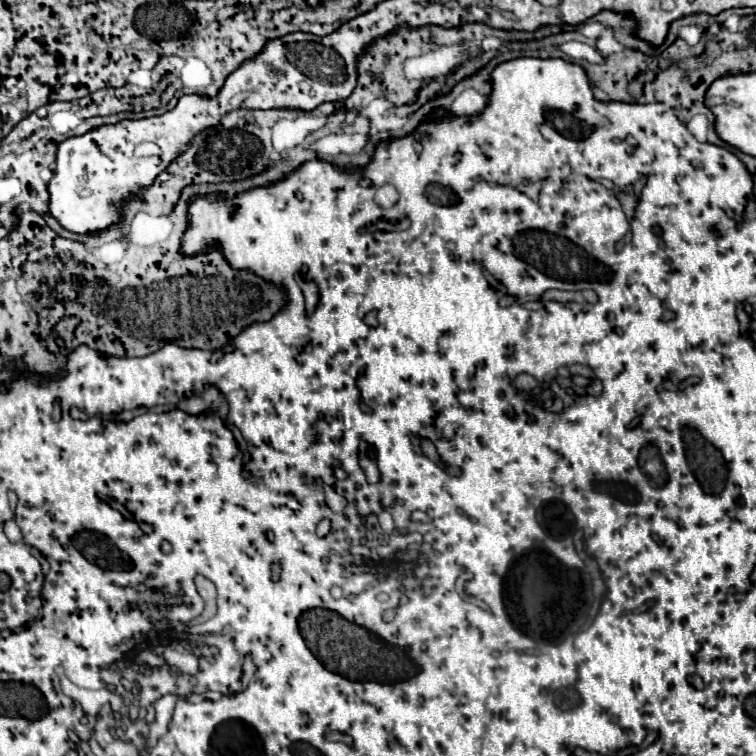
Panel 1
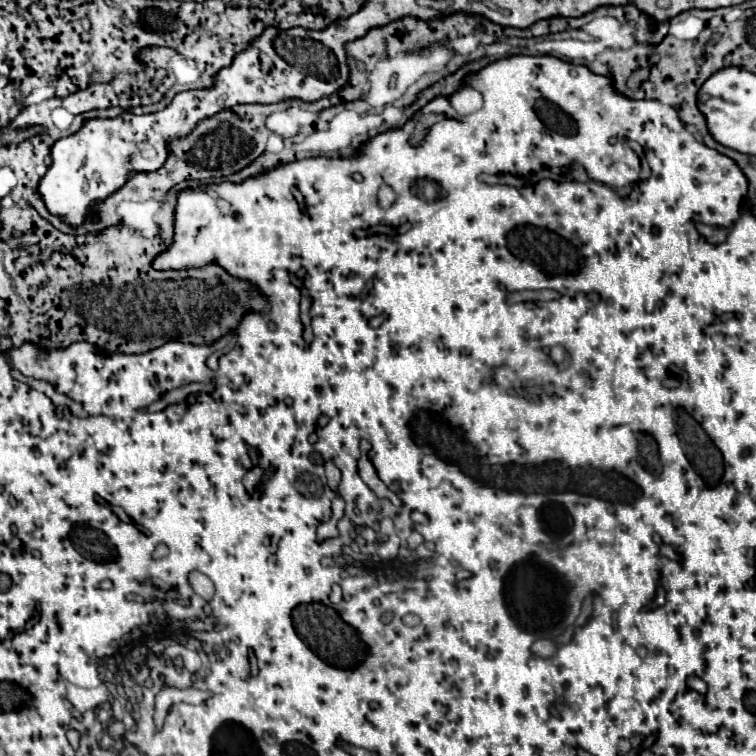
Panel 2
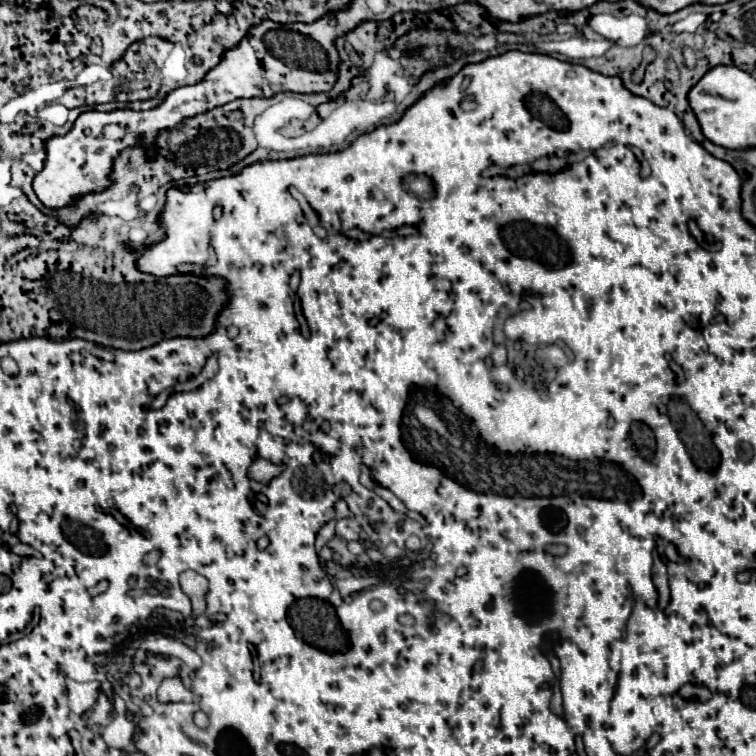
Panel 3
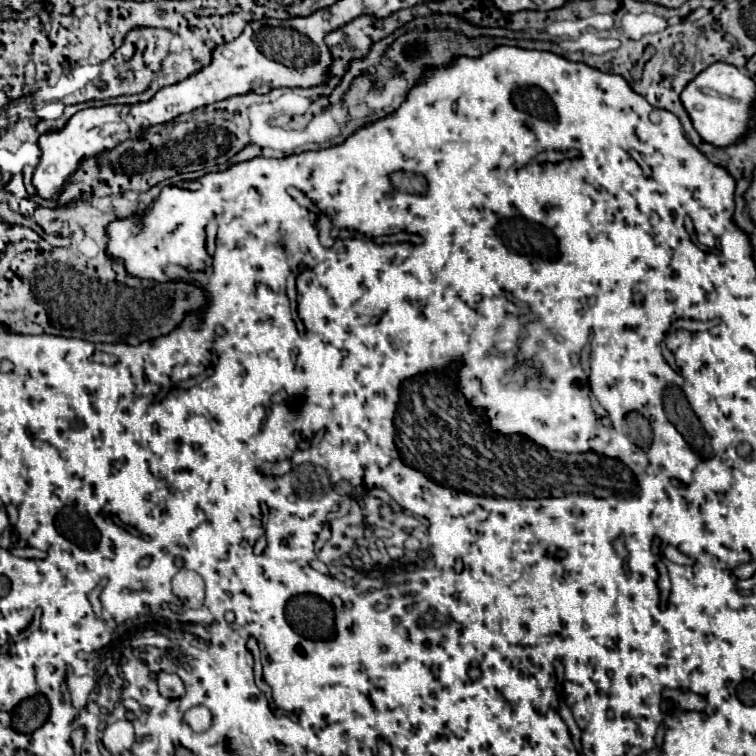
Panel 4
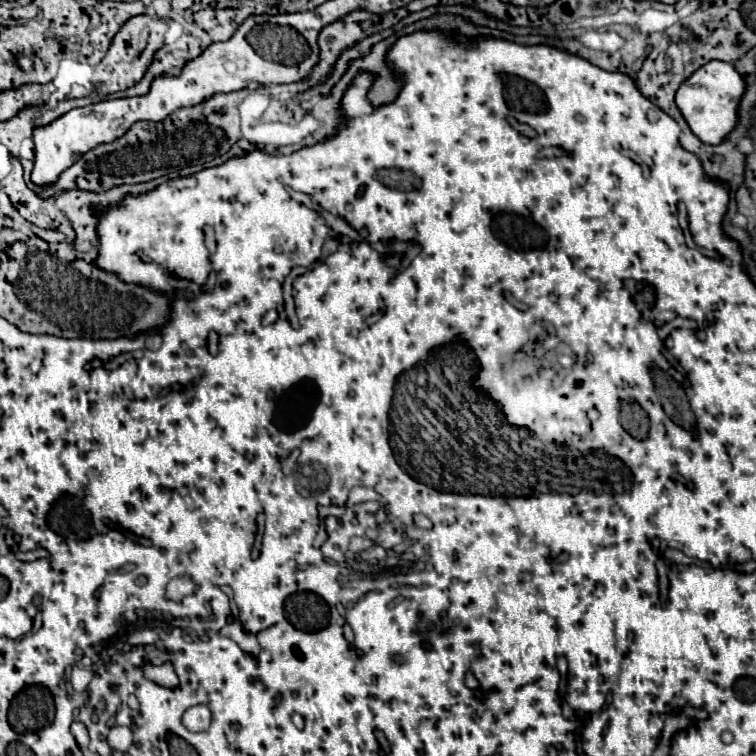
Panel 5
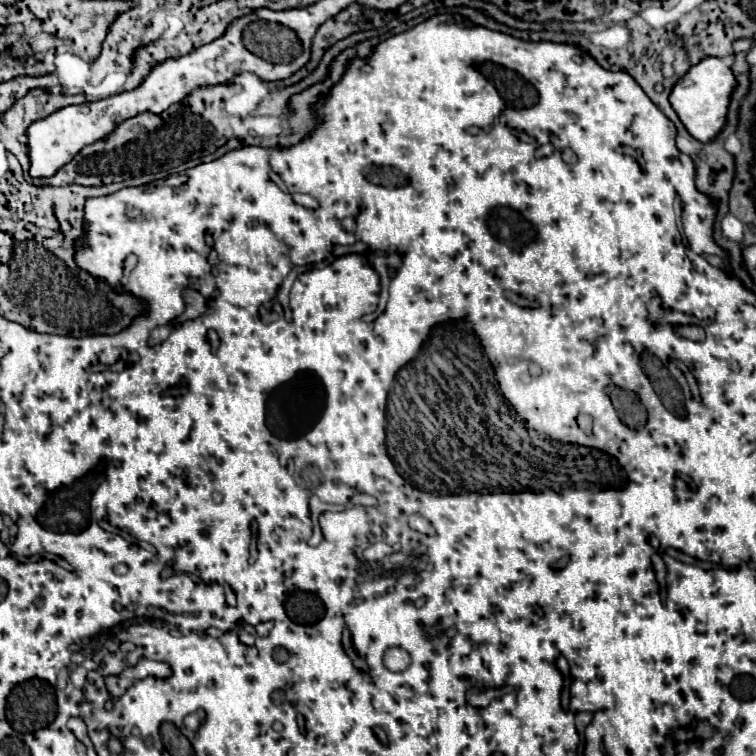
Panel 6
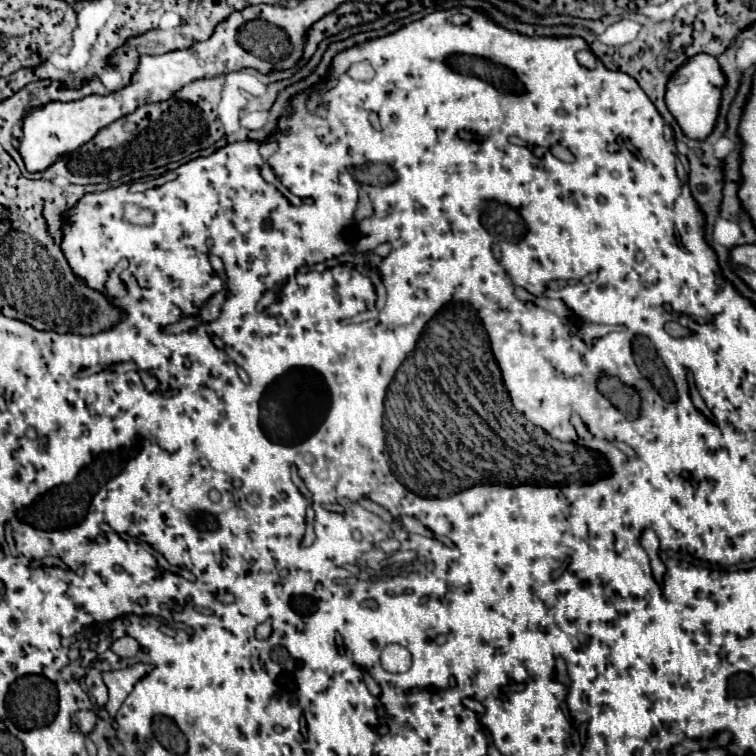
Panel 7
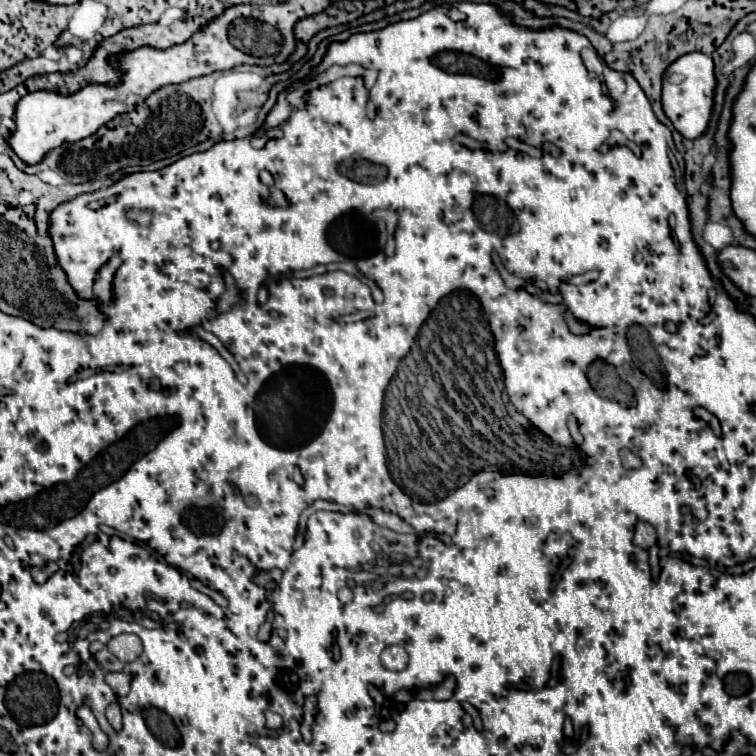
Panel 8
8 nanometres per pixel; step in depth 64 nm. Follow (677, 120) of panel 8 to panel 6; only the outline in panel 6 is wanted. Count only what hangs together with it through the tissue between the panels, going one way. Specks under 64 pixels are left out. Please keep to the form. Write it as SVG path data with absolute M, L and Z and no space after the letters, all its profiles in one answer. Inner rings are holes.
M704 58L700 64L692 66L688 74L674 86L670 94L670 104L678 112L680 120L688 128L688 132L700 142L712 142L722 128L726 126L726 114L730 106L732 92L736 88L736 76L732 74L730 62L722 58Z

